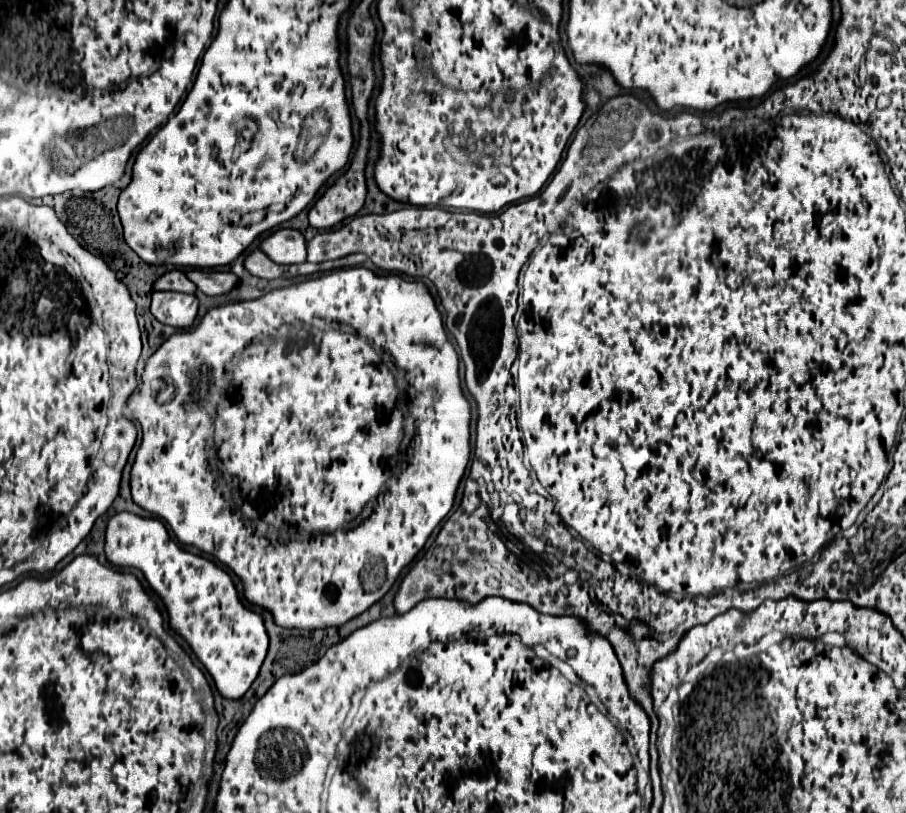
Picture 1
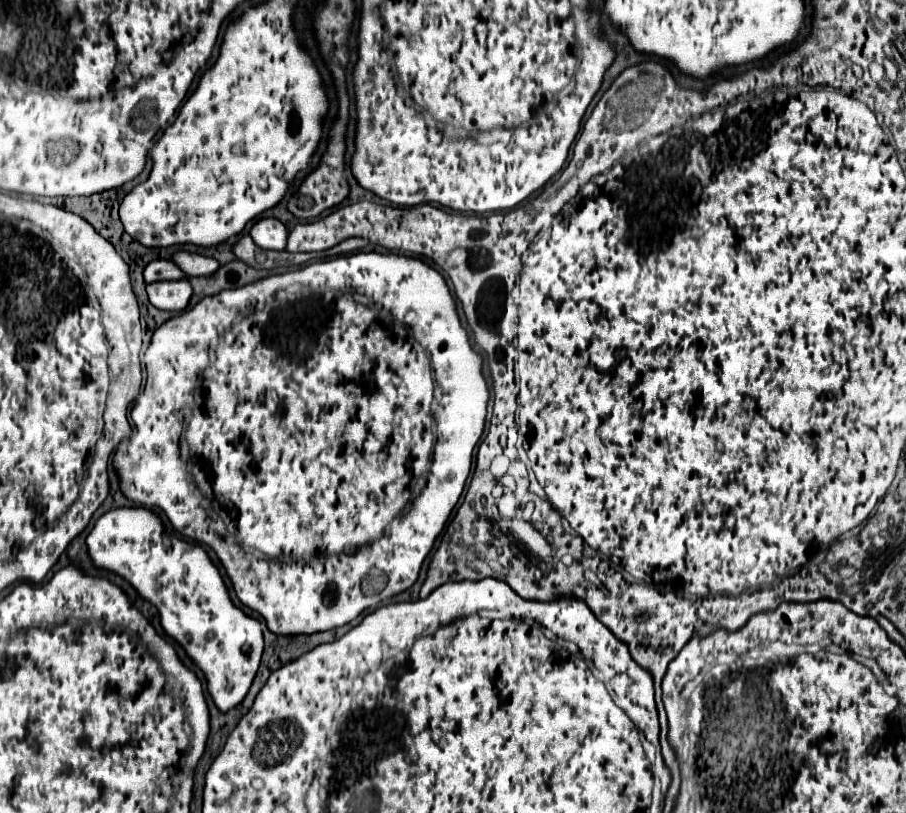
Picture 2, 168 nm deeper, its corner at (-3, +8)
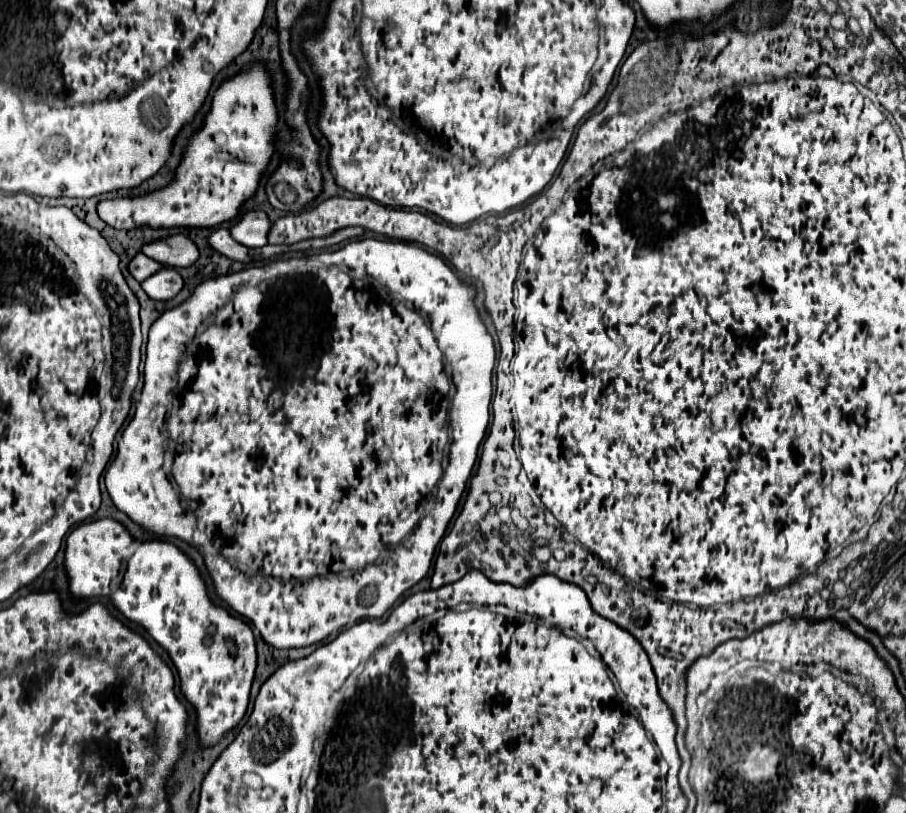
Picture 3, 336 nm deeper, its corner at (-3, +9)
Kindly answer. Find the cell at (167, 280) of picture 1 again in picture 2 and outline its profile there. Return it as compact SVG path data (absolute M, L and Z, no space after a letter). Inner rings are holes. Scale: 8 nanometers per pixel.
M157 259L145 265L143 279L145 283L155 283L155 281L165 281L165 279L185 279L185 275L173 261Z

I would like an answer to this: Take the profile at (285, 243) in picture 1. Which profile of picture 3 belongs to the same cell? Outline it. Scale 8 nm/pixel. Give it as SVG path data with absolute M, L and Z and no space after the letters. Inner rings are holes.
M251 210L231 228L231 236L247 248L261 248L267 244L269 228L271 228L269 216L261 210Z

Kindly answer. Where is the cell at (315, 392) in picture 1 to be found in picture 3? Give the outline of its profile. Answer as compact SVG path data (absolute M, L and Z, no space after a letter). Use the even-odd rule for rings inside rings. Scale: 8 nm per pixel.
M375 238L352 240L341 250L326 250L307 256L305 260L293 258L273 262L269 266L247 267L237 274L227 274L203 282L195 288L189 300L173 310L163 312L151 326L143 370L145 384L135 404L135 414L121 434L117 454L105 472L105 486L113 504L121 512L157 536L181 538L197 546L199 528L205 534L203 538L207 538L207 544L201 544L201 554L205 556L205 564L217 594L235 612L249 618L267 644L279 650L311 646L361 620L381 618L409 588L413 588L429 572L435 548L457 510L467 478L477 460L477 448L489 424L493 366L493 340L477 314L473 304L473 290L463 284L439 256L425 252L419 246L383 242ZM327 262L335 262L335 266L327 268ZM437 340L443 340L443 352L439 350ZM445 364L451 366L455 384L455 396L451 402L445 400L449 394L449 380L443 372ZM167 420L169 426L173 426L171 440L177 442L173 464L177 486L173 486L163 470L163 458L167 450ZM445 444L449 444L447 468L441 466ZM237 564L245 564L247 568Z

